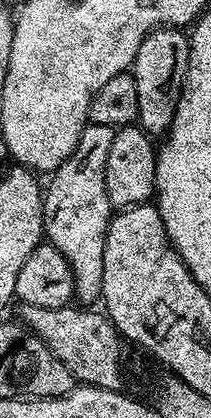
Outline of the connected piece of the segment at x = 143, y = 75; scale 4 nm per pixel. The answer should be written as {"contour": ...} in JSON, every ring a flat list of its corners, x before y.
{"contour":[[162,27,150,31,140,43,130,72,136,81,139,98,138,123,148,135,160,137,169,130,175,117,176,105,182,95,189,59,189,38,179,28]]}

